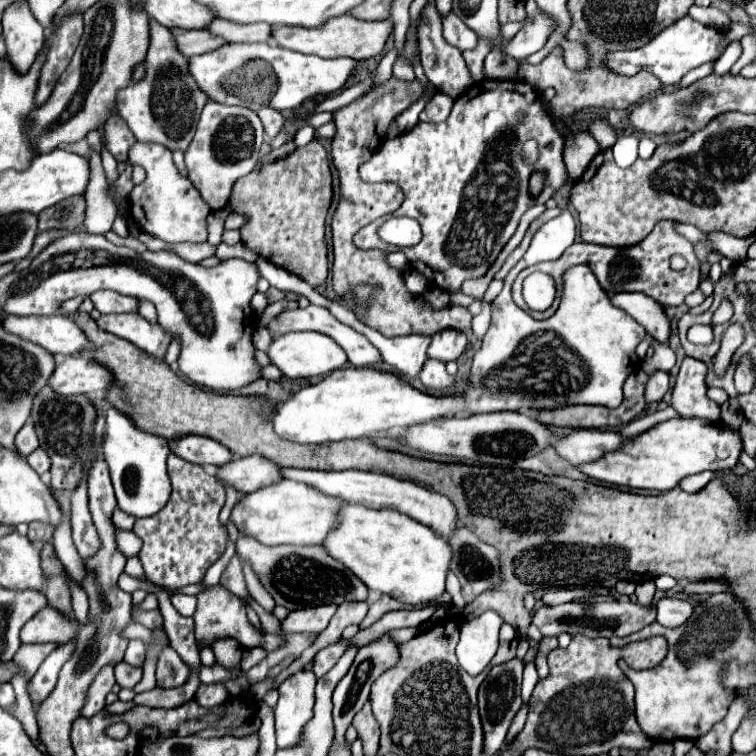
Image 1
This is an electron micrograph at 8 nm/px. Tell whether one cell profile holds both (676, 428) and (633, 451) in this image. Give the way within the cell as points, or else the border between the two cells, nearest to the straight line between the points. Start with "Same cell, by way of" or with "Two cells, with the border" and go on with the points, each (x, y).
Same cell, by way of (655, 438)

